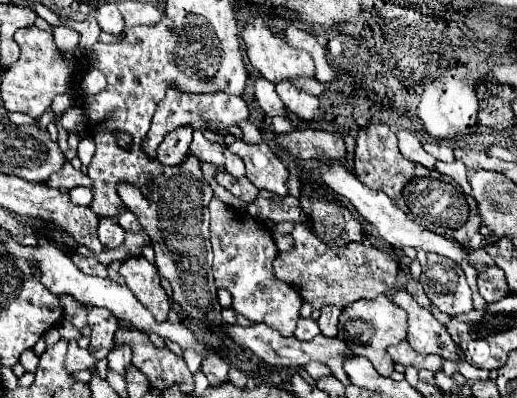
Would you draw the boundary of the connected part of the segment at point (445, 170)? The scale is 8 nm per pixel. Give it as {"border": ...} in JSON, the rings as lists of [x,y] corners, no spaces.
{"border":[[[456,160],[452,164],[436,162],[436,170],[440,170],[440,174],[450,176],[454,182],[458,182],[464,188],[464,194],[470,194],[470,182],[468,182],[468,176],[466,176],[466,166],[460,160]]]}

